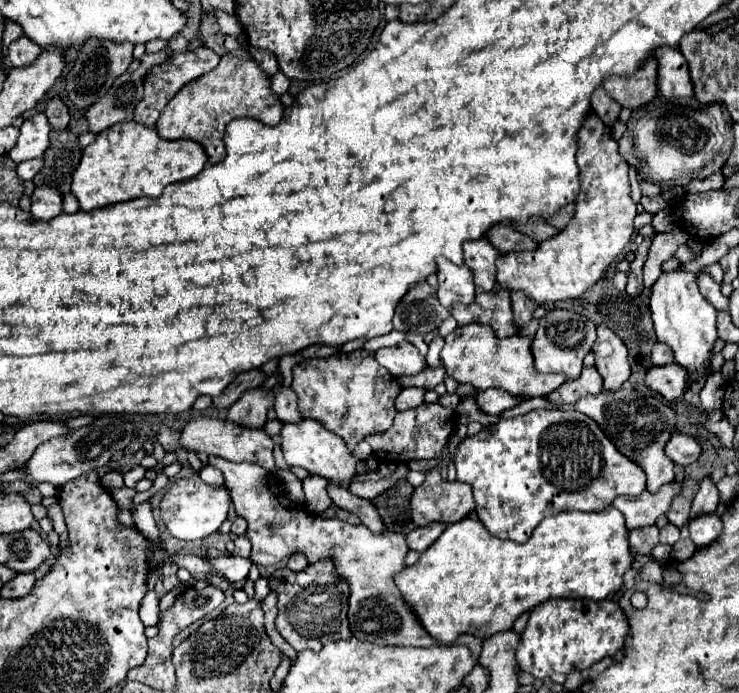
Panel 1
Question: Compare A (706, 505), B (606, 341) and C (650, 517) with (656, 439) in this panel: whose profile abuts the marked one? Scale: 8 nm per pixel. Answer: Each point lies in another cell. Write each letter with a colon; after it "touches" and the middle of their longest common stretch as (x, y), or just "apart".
A: apart
B: touches (616, 390)
C: touches (659, 487)

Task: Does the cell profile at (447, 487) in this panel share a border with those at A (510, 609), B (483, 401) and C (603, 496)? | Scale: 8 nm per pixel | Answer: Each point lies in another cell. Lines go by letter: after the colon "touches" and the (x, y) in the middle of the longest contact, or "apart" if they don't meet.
A: touches (458, 520)
B: apart
C: touches (472, 491)

